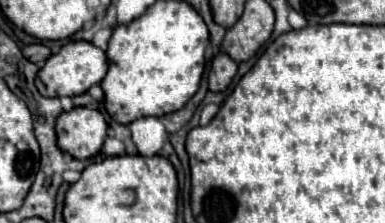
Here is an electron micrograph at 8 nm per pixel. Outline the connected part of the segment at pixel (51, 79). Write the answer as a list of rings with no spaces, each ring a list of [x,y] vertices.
[[[86,40],[68,42],[66,46],[62,46],[58,54],[52,54],[44,62],[44,66],[36,76],[36,88],[38,92],[42,92],[42,96],[48,96],[48,98],[78,96],[78,94],[84,94],[90,86],[100,84],[102,78],[106,76],[106,70],[108,70],[108,56],[104,50],[100,50],[98,46]]]

